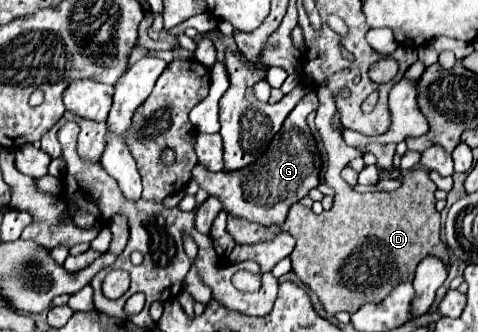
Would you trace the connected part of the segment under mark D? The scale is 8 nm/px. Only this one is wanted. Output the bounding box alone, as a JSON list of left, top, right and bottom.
[227,86,449,316]

